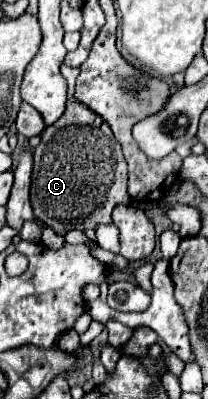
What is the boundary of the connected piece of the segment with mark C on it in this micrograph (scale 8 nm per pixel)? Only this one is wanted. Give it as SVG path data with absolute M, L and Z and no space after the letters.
M62 64L62 76L68 82L66 112L58 122L44 128L42 142L34 150L34 172L32 172L32 188L30 188L32 208L36 218L40 218L46 226L54 228L58 234L64 234L72 228L84 230L84 228L94 228L96 224L106 224L110 222L110 214L116 204L130 204L130 196L126 192L128 188L126 160L118 140L114 138L106 120L102 120L98 114L92 114L90 108L84 108L84 104L74 100L74 80L78 72L80 68L70 68Z

